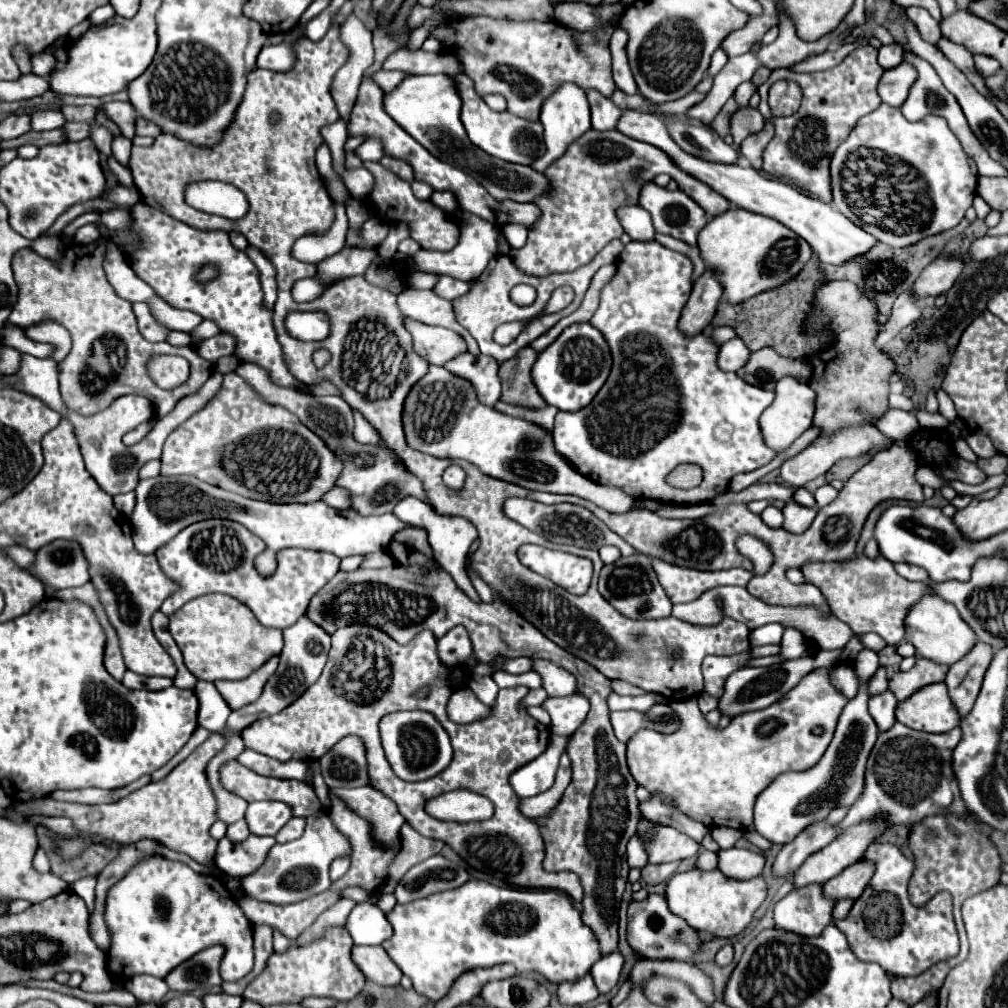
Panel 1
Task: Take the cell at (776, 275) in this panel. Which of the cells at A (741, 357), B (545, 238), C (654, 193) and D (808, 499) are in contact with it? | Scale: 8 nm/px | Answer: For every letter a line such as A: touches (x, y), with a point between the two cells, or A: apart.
A: apart
B: touches (721, 213)
C: touches (699, 232)
D: apart

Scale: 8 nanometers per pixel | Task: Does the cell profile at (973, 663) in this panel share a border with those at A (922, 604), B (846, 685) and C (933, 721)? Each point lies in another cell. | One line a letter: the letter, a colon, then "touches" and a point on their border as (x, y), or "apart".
A: touches (964, 654)
B: apart
C: touches (952, 700)

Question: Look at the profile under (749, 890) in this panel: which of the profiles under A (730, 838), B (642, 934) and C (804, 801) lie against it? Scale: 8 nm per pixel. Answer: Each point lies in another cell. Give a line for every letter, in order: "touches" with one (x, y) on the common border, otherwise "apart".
A: apart
B: touches (679, 915)
C: apart

